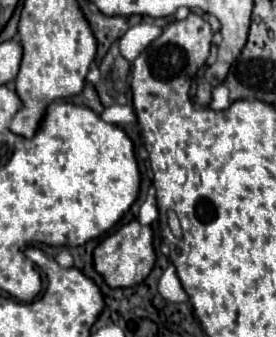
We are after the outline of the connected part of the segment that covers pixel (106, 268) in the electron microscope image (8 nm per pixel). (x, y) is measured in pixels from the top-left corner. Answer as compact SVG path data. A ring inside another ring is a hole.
M132 220L130 224L118 228L114 234L106 236L104 242L94 250L94 268L112 288L126 288L140 284L150 274L154 262L156 254L152 246L152 228L142 226L138 220Z

